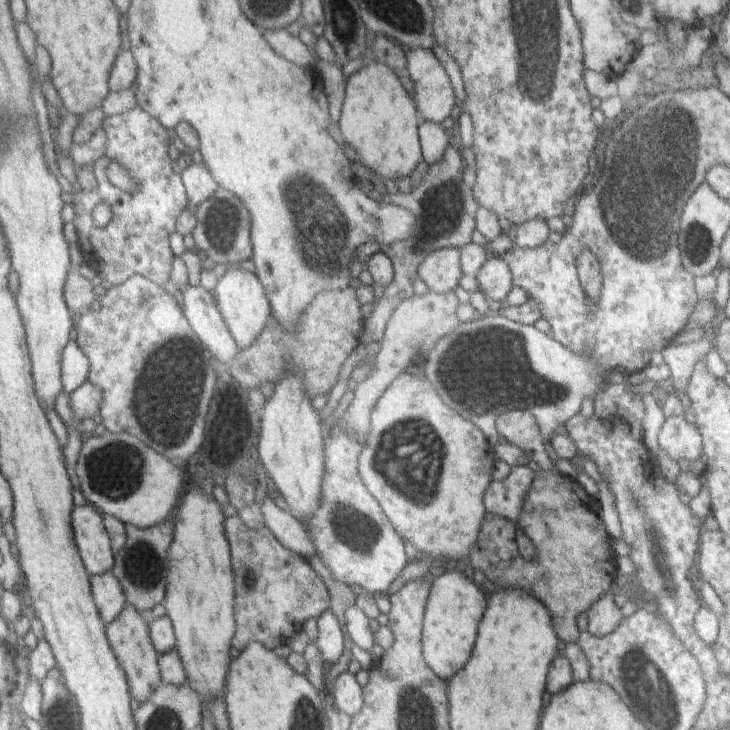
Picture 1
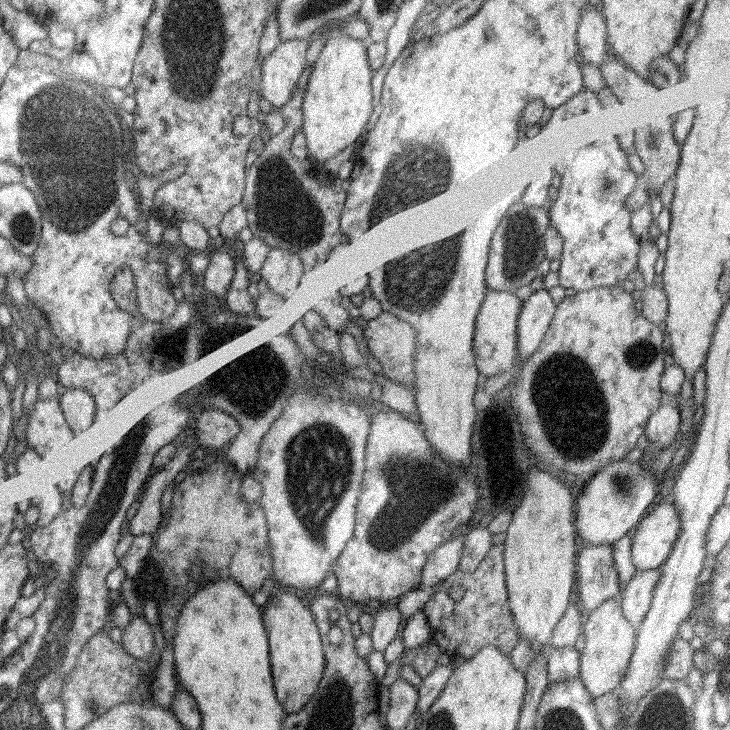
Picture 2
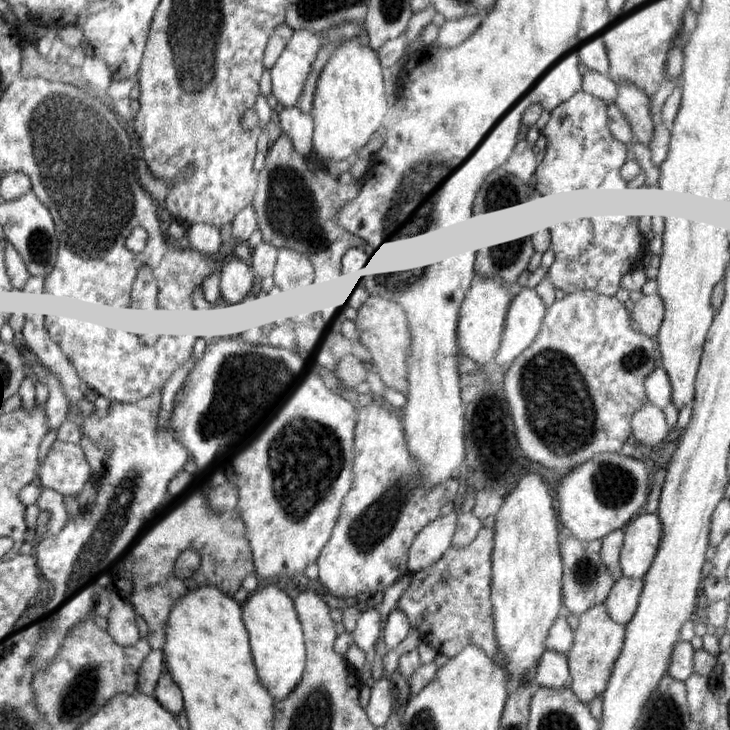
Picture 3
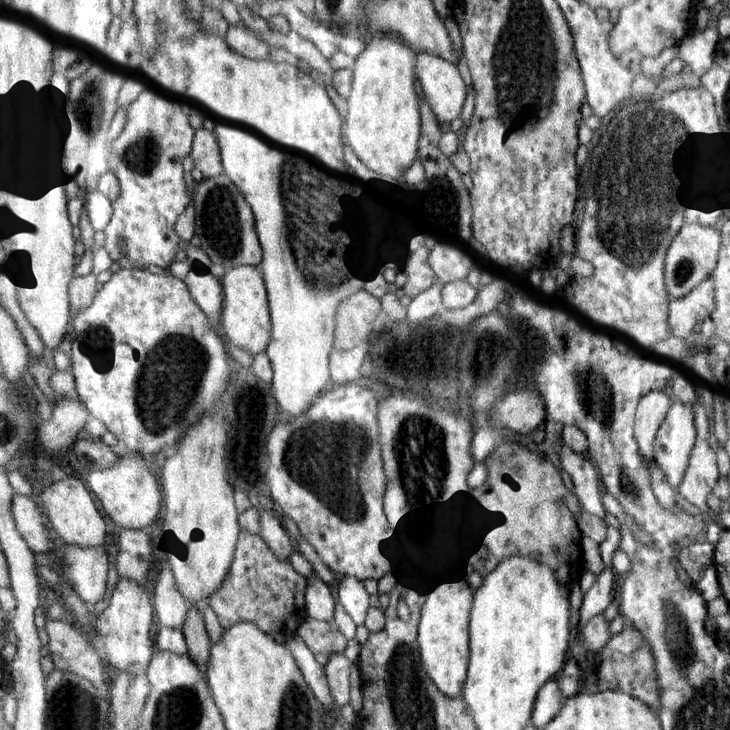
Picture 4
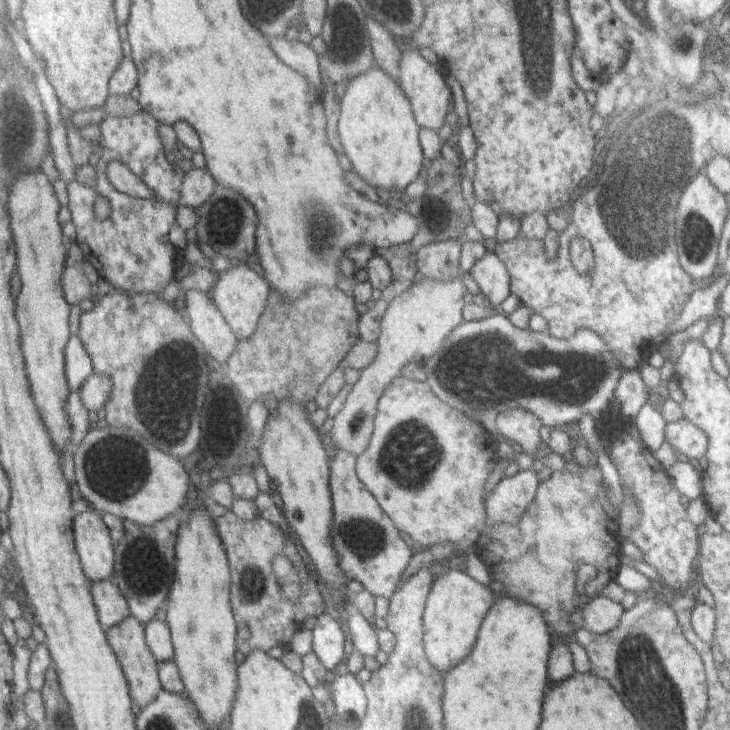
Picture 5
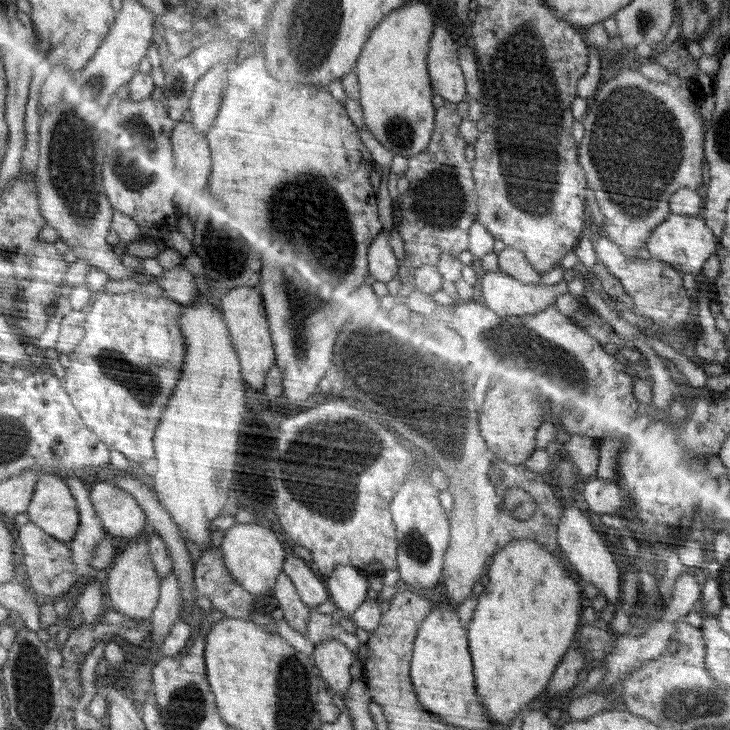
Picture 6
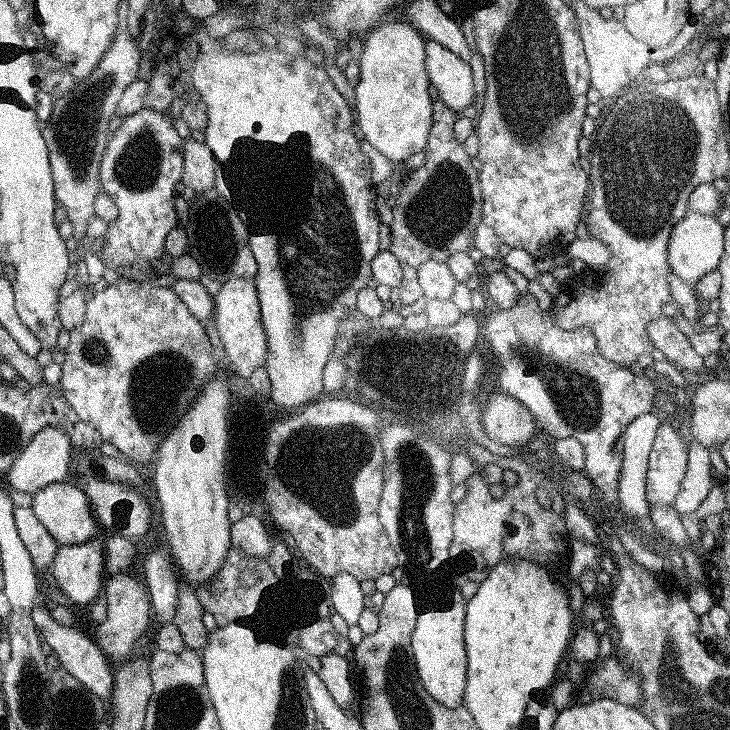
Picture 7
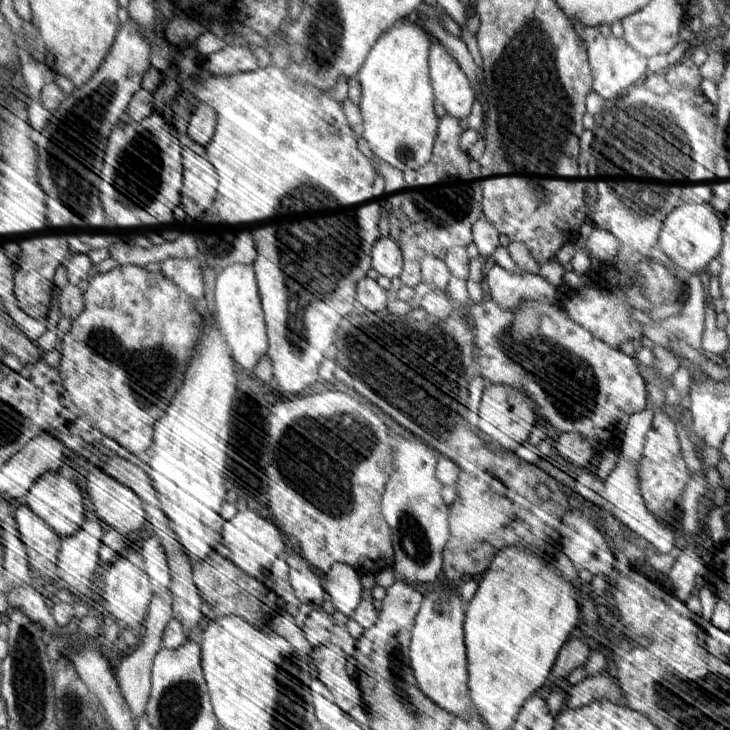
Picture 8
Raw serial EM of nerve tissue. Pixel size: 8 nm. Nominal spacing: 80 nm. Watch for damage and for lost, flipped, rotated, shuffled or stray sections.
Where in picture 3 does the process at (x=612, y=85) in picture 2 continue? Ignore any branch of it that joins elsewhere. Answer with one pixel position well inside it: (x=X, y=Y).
(x=631, y=104)

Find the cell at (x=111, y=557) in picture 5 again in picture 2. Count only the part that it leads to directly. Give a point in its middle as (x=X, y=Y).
(x=653, y=539)

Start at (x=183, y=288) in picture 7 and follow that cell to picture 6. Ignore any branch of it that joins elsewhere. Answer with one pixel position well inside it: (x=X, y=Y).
(x=178, y=285)

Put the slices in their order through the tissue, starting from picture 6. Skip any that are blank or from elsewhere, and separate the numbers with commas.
6, 8, 7, 4, 2, 3, 1, 5

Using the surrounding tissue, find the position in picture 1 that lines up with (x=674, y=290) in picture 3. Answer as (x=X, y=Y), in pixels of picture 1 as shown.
(x=53, y=275)

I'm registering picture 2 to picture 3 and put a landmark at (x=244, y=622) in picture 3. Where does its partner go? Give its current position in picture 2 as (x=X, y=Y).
(x=258, y=626)

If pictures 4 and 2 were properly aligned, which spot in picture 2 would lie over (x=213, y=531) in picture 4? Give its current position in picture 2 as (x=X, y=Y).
(x=528, y=553)

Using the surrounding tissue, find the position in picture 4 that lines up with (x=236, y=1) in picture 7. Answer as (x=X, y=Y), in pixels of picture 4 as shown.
(x=229, y=14)

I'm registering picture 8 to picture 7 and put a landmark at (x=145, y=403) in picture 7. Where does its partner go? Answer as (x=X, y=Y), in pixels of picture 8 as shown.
(x=145, y=391)

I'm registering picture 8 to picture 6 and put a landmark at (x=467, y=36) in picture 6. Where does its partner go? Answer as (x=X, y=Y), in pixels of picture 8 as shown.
(x=471, y=46)

